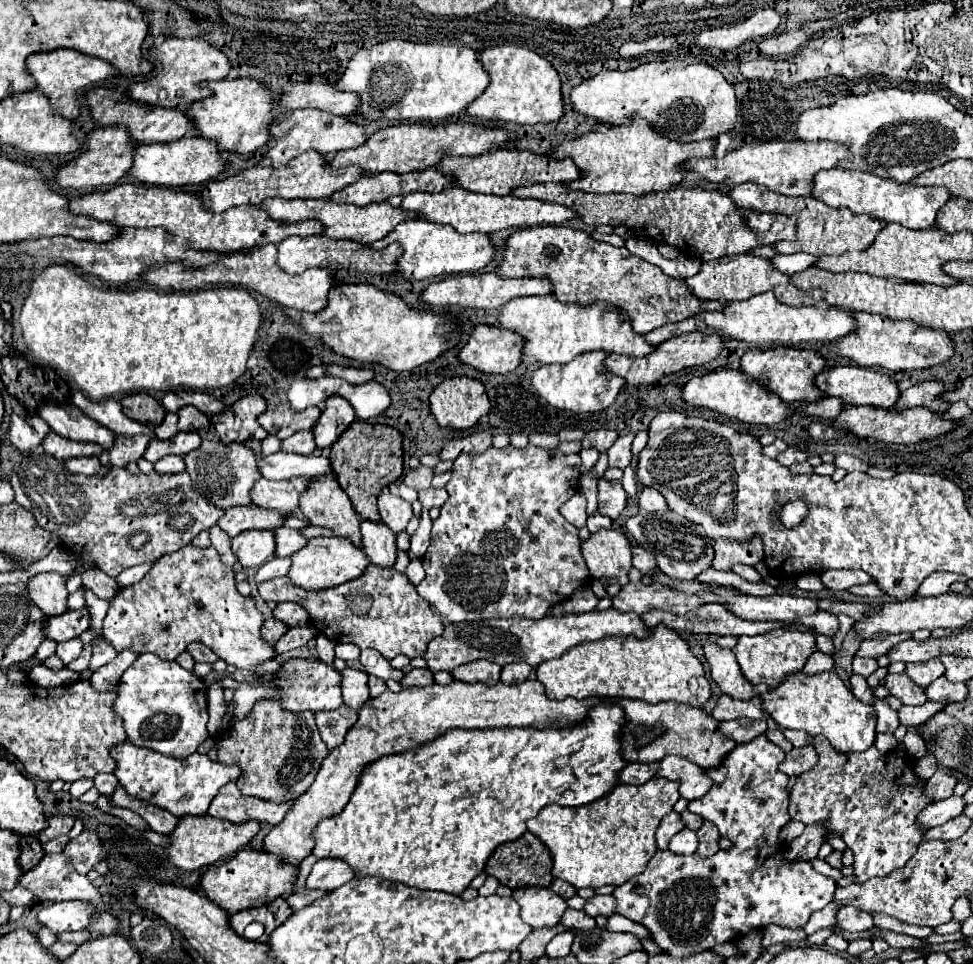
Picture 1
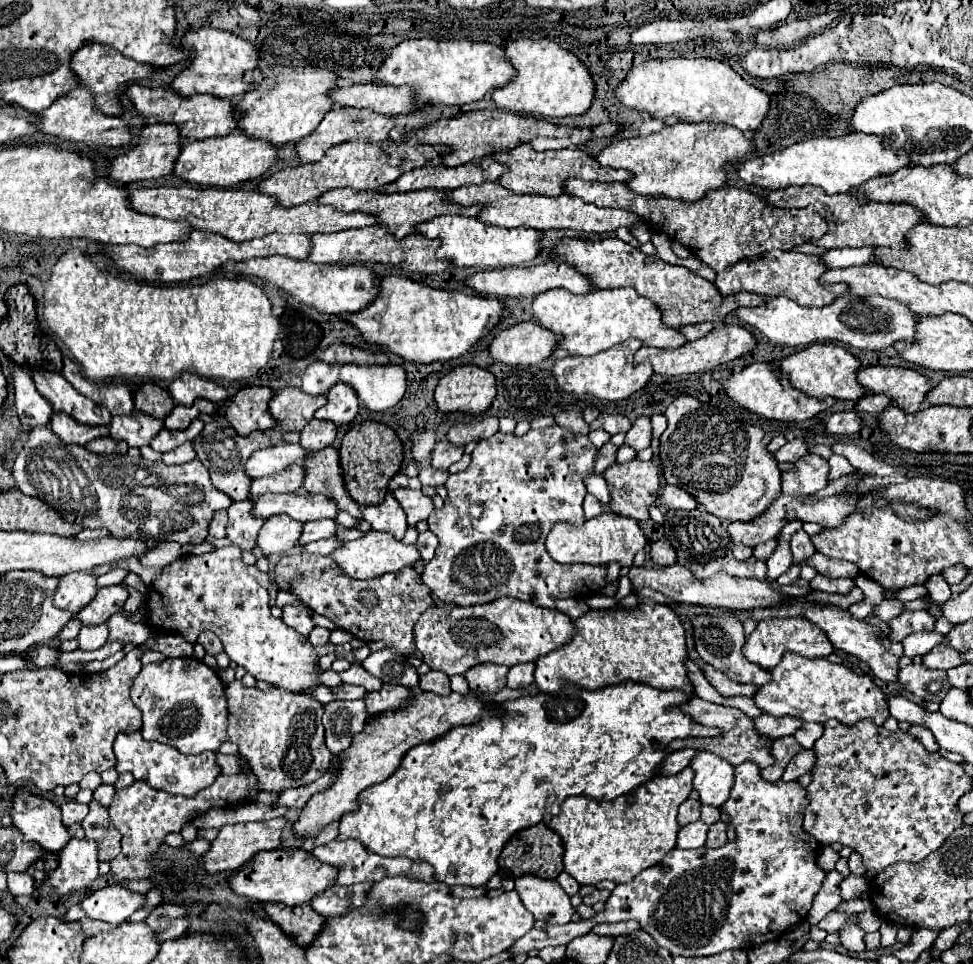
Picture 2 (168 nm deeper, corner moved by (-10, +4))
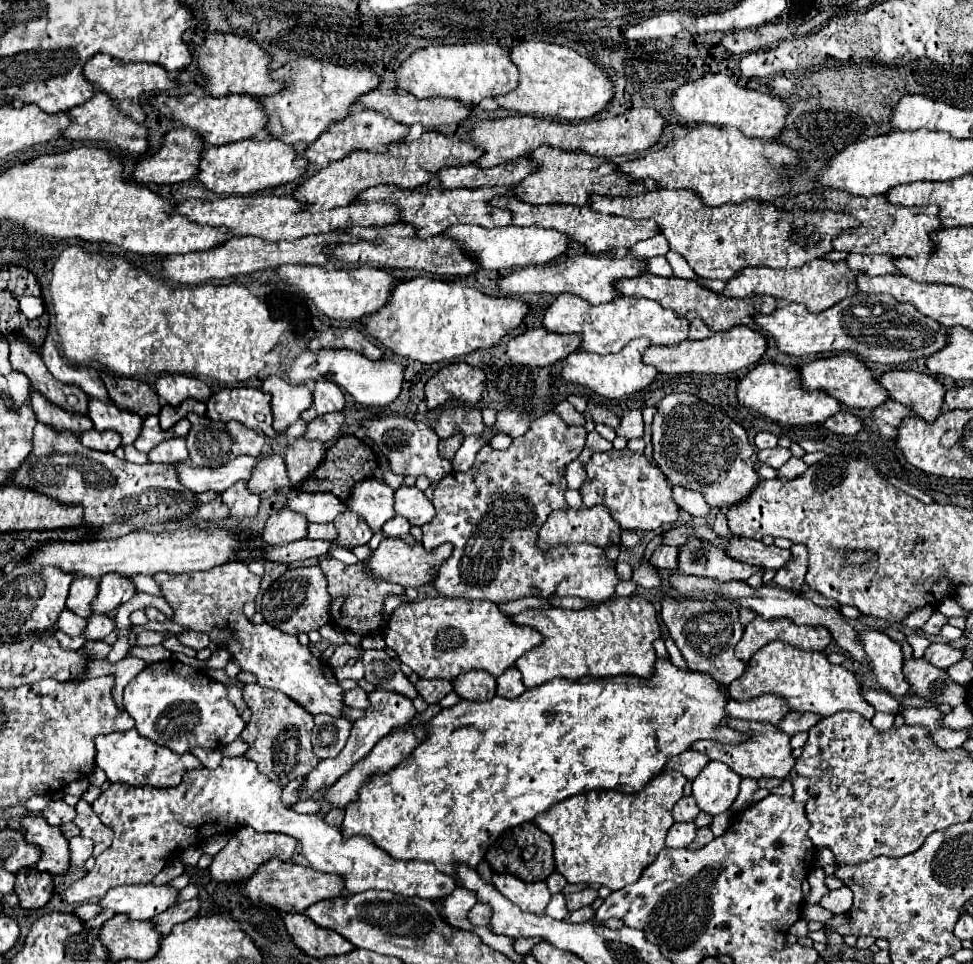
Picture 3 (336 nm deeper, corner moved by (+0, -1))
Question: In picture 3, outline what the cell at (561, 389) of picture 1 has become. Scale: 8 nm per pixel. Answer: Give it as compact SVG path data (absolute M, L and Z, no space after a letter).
M635 339L629 345L625 345L623 351L619 351L615 355L595 355L595 353L577 349L565 359L565 365L561 369L561 379L567 383L589 387L593 393L597 393L599 397L605 397L605 399L619 399L619 397L631 395L631 393L647 387L657 375L657 371L653 367L649 367L641 361L643 351L647 347L649 347L647 339Z

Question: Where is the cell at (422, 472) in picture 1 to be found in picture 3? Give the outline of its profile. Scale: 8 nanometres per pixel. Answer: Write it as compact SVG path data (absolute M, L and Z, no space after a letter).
M455 435L453 439L443 439L443 441L439 441L439 455L441 455L443 459L451 459L451 457L457 453L457 449L459 449L461 443L463 443L463 437L459 437L459 435Z

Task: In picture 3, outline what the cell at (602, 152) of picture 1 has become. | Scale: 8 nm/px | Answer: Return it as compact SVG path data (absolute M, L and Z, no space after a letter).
M697 125L687 135L675 137L665 147L647 155L619 163L619 171L635 179L653 179L659 189L691 189L703 205L717 207L723 203L739 203L745 199L773 201L789 191L785 181L779 181L777 169L799 163L799 155L775 139L749 139L731 127Z

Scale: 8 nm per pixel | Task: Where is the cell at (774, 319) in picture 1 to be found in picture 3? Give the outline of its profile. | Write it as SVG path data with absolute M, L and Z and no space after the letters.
M863 295L841 299L821 313L809 313L801 303L783 303L769 315L755 315L755 325L763 335L775 339L777 349L787 355L843 353L849 351L873 363L905 363L939 351L945 339L945 327L923 317L913 305L899 303L887 295Z

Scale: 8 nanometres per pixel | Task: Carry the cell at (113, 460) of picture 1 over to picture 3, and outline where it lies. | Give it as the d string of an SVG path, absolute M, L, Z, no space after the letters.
M91 401L89 413L97 431L115 431L121 435L121 445L133 445L143 427L143 419L135 413L119 409L115 403L103 405L101 401Z

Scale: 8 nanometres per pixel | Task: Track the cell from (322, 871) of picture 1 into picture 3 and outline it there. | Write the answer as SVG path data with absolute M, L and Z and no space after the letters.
M225 757L221 765L213 771L201 769L191 771L183 779L183 783L175 789L151 789L151 787L131 787L127 783L111 783L107 791L103 791L97 801L93 803L93 811L97 817L113 829L115 839L113 845L103 851L103 855L97 857L95 869L89 871L83 879L75 881L67 891L69 903L85 903L85 901L99 901L103 893L111 887L119 885L147 885L151 879L169 863L173 849L184 851L190 846L197 846L213 833L231 833L237 827L251 825L255 831L273 831L273 833L287 833L301 841L303 855L309 861L309 865L323 873L335 873L341 875L345 881L345 889L349 893L361 893L367 889L387 889L393 893L401 893L407 897L419 895L423 899L437 899L443 895L449 895L455 889L455 879L447 877L445 873L439 873L435 865L423 863L423 861L395 861L393 857L387 857L383 849L379 849L373 841L367 841L367 837L351 837L343 839L339 833L339 827L329 827L321 815L301 815L291 809L287 809L281 803L281 787L273 781L267 781L261 773L257 773L255 763L245 757Z

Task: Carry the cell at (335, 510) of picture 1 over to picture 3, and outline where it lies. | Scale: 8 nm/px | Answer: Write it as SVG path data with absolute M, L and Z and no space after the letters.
M299 437L287 447L285 463L287 473L293 487L301 487L301 483L321 465L325 459L325 445L319 441L305 441Z

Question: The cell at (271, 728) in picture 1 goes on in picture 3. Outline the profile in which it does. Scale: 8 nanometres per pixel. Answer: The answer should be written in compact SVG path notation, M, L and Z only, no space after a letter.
M247 685L243 689L243 699L251 711L251 721L245 725L239 739L249 745L243 757L255 761L259 773L285 787L293 779L311 773L319 765L319 757L315 757L311 747L311 713L307 713L303 707L291 701L285 693L275 693L259 685Z

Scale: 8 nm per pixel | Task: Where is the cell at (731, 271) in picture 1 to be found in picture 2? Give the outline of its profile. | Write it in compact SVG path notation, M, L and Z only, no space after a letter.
M773 250L771 256L763 256L753 260L743 260L733 264L733 268L727 268L717 274L715 286L723 296L735 294L735 292L755 292L761 296L785 296L795 300L797 304L803 306L827 306L835 298L839 298L845 290L847 284L829 284L821 286L819 278L827 270L827 266L821 262L819 256L807 256L799 252L783 252L783 250Z

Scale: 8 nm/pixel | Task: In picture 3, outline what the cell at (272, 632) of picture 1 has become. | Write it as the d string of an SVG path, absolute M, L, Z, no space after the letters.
M299 567L283 573L265 591L259 611L263 613L265 623L281 629L283 633L297 635L297 633L309 633L313 629L319 629L321 625L327 625L329 603L331 603L331 597L327 597L327 579L323 577L323 571L319 567Z

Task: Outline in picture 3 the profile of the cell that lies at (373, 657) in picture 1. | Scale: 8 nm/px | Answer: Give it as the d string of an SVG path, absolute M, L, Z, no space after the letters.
M365 651L363 653L365 679L375 685L375 689L387 689L401 693L409 699L417 697L417 689L403 675L399 663L387 655L387 651Z

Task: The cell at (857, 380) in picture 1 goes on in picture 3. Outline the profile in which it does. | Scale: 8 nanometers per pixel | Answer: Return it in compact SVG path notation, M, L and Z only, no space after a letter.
M887 371L877 379L889 397L907 405L913 415L927 423L939 417L945 389L931 375L917 371Z

